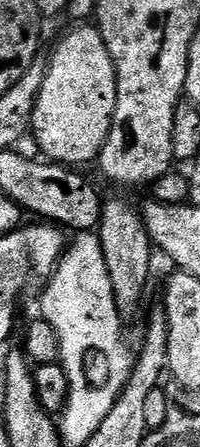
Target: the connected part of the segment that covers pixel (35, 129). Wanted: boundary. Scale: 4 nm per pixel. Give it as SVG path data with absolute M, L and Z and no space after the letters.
M77 25L57 43L53 56L47 59L47 70L43 89L39 89L37 104L33 110L32 138L37 138L46 160L57 165L77 165L73 163L89 163L100 156L103 145L109 136L113 124L113 114L117 104L117 74L111 61L111 53L107 53L107 45L103 41L100 30L96 26Z

